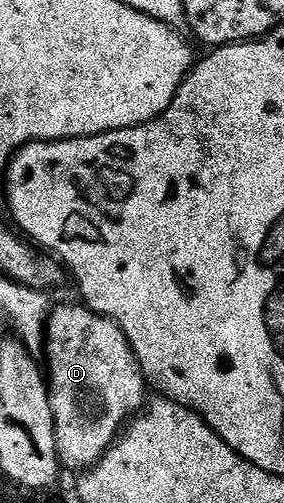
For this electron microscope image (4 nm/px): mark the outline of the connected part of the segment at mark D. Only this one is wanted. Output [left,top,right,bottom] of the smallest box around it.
[44,305,147,468]

